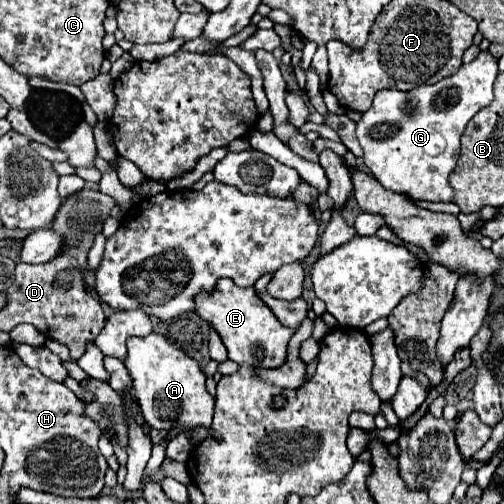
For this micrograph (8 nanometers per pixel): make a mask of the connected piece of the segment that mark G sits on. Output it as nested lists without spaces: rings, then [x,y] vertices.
[[[481,50],[479,56],[471,64],[463,64],[451,78],[443,78],[433,86],[419,86],[411,92],[399,90],[381,90],[373,106],[363,114],[357,122],[357,138],[363,146],[363,160],[371,174],[389,190],[407,194],[417,200],[431,202],[451,202],[453,190],[447,182],[451,170],[457,166],[459,158],[459,138],[467,126],[467,122],[485,106],[491,104],[493,98],[493,82],[497,78],[497,58],[489,50]]]

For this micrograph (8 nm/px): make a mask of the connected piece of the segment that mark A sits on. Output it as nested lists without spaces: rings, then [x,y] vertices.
[[[149,334],[145,338],[129,338],[127,340],[127,360],[125,366],[133,378],[133,392],[135,398],[139,402],[141,414],[143,414],[143,422],[153,428],[153,430],[161,430],[161,432],[171,432],[171,430],[179,430],[189,434],[195,428],[209,428],[211,420],[213,420],[213,410],[215,410],[215,398],[207,392],[205,388],[205,374],[201,372],[199,364],[183,354],[183,350],[171,346],[161,334]]]

